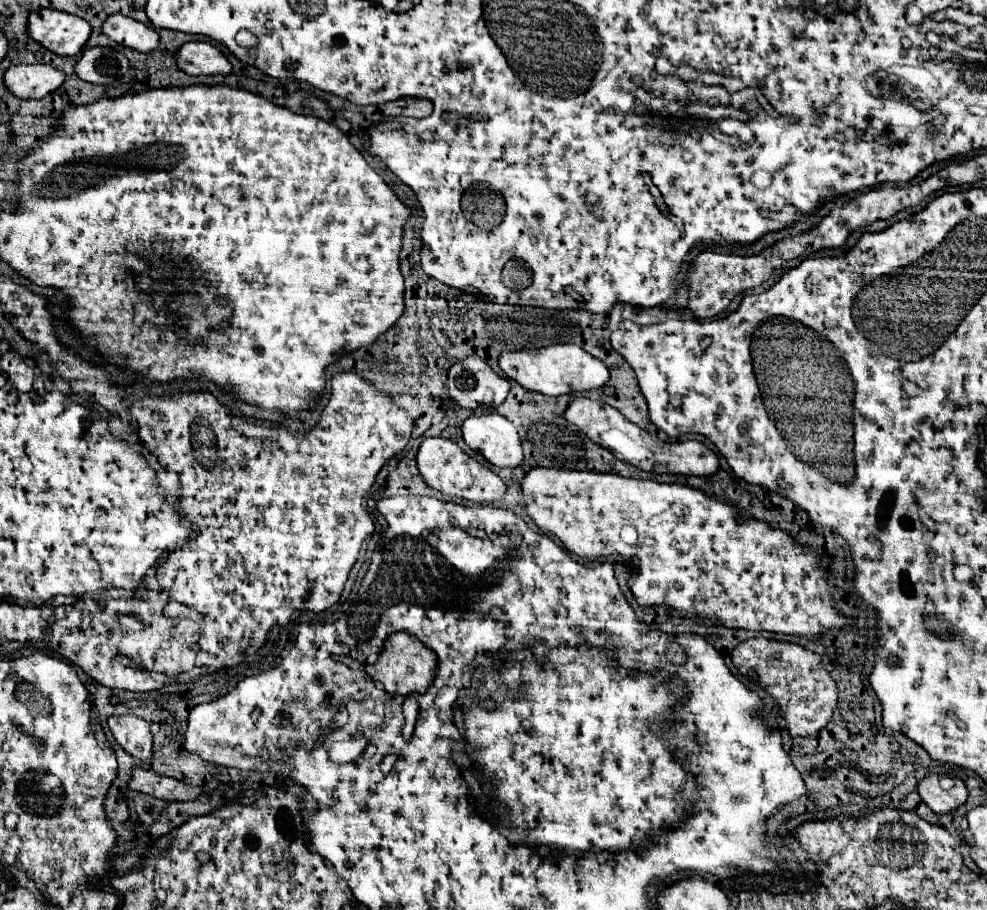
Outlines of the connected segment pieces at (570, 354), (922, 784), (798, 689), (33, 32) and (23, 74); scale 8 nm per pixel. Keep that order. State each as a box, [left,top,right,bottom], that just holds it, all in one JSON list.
[[499,345,609,397],[917,775,967,815],[731,639,837,737],[27,9,91,55],[5,65,65,99]]

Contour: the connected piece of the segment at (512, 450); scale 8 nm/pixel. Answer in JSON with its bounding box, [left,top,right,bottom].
[463,413,523,467]

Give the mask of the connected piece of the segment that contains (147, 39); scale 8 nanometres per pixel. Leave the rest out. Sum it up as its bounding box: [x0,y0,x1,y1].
[103,13,159,53]

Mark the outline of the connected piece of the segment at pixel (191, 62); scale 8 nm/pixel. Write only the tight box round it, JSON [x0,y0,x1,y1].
[175,41,231,75]

